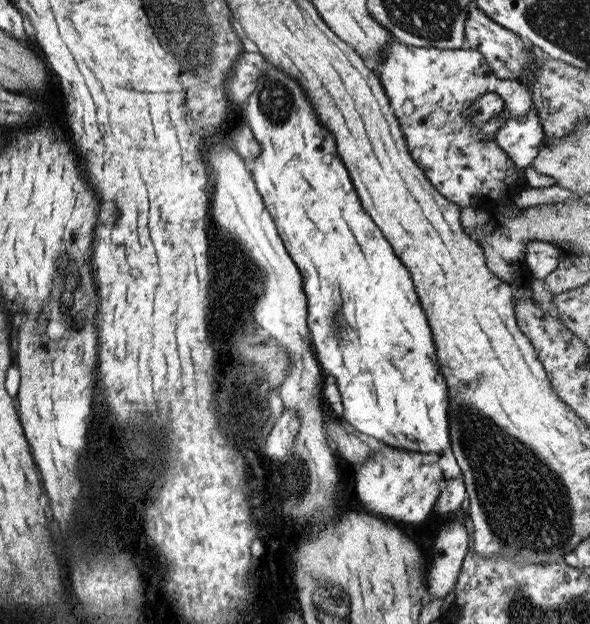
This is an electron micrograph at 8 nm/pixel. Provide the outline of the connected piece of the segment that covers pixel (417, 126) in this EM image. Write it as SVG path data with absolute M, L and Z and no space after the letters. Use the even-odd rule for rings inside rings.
M390 42L390 47L378 59L379 79L398 123L401 134L405 136L407 149L412 160L422 169L423 175L433 184L433 187L450 202L461 208L475 206L478 203L492 205L507 197L514 182L523 178L515 169L515 164L501 146L495 143L493 136L504 126L504 117L518 119L533 107L529 88L515 79L498 78L490 68L488 61L478 50L420 48ZM494 93L504 101L504 111L492 118L486 124L476 128L470 120L472 103L483 94Z

